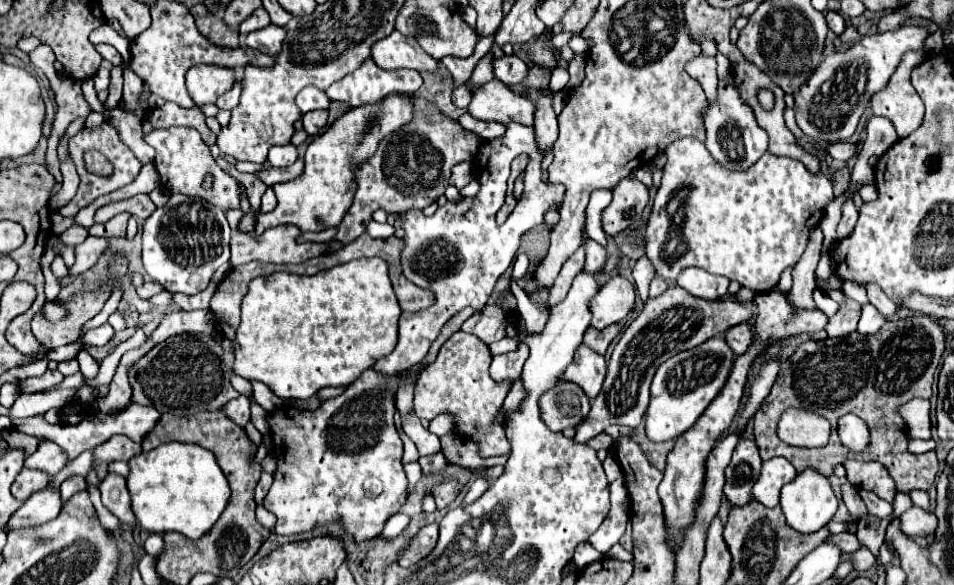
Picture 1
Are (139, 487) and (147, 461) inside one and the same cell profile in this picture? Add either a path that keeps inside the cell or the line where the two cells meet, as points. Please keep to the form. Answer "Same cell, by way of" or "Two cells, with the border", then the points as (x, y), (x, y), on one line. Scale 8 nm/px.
Same cell, by way of (147, 474)

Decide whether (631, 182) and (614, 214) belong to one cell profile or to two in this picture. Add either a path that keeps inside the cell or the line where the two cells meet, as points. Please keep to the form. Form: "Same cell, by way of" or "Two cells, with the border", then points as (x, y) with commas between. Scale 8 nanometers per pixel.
Same cell, by way of (612, 212)

